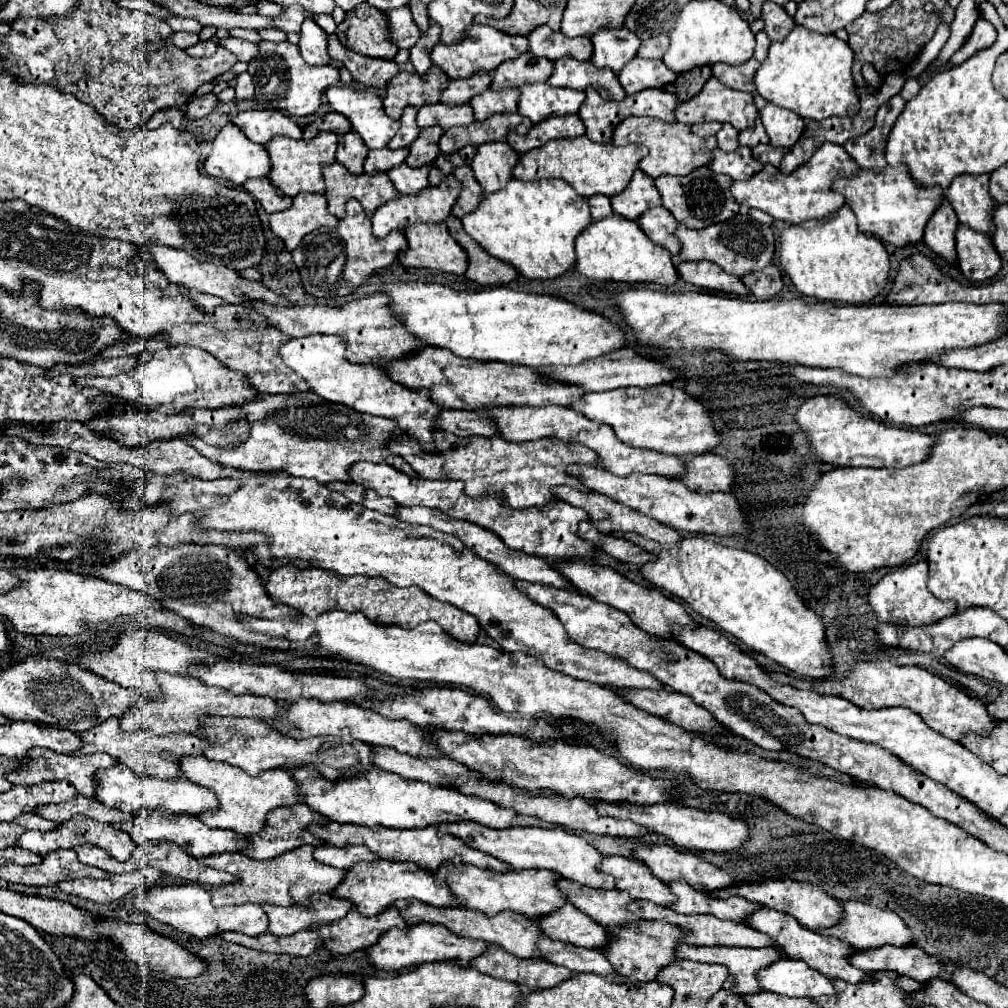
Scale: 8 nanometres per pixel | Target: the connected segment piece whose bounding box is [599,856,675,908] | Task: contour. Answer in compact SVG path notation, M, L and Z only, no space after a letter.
M605 856L599 864L599 870L611 874L615 878L617 890L627 890L635 900L651 900L665 908L671 908L675 902L675 894L639 860Z

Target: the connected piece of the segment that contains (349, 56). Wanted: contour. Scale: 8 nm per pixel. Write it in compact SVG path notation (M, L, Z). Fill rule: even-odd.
M329 34L329 56L333 60L343 62L343 66L351 72L355 82L361 82L365 86L377 86L383 88L387 82L399 72L399 66L393 60L381 60L381 58L369 58L361 56L357 52L347 50L335 34Z

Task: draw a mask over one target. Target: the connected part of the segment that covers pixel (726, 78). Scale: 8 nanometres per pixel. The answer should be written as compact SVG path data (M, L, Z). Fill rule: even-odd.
M749 58L743 64L725 64L725 62L717 62L713 64L713 76L723 82L725 86L733 88L733 90L741 90L741 92L753 92L753 74L757 72L759 62L755 58Z

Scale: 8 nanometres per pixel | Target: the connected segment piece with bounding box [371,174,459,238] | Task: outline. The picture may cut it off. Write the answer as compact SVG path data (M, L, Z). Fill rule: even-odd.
M453 174L445 176L439 186L427 186L419 194L401 194L399 198L385 202L383 206L379 206L373 212L373 218L371 218L373 234L377 238L383 238L391 230L401 230L401 228L405 228L409 224L417 224L417 222L443 222L451 214L451 206L457 200L457 194L459 194L459 182L457 182L457 178Z

